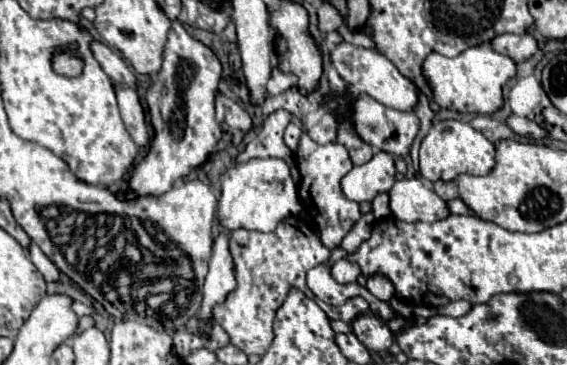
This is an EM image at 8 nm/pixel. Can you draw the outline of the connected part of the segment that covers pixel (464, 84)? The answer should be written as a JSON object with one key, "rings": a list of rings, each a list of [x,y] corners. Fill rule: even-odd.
{"rings":[[[476,45],[462,51],[456,57],[444,57],[440,53],[430,53],[422,63],[422,73],[428,79],[434,103],[442,109],[452,109],[458,113],[494,113],[502,107],[502,87],[516,75],[516,63],[492,51],[488,45]]]}

